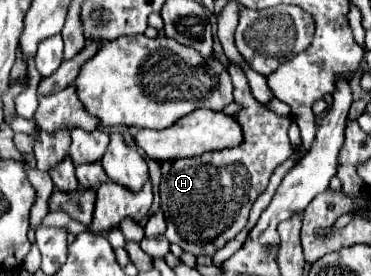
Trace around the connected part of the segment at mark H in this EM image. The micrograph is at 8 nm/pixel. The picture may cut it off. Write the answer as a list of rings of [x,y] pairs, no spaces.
[[[238,66],[228,68],[234,82],[234,100],[244,106],[234,118],[244,128],[244,142],[232,150],[208,152],[194,158],[180,158],[164,164],[160,198],[166,216],[166,232],[170,244],[178,244],[194,256],[214,254],[232,240],[248,222],[248,212],[254,200],[266,190],[274,168],[292,156],[288,128],[290,116],[278,116],[260,104],[248,86],[244,72]]]

